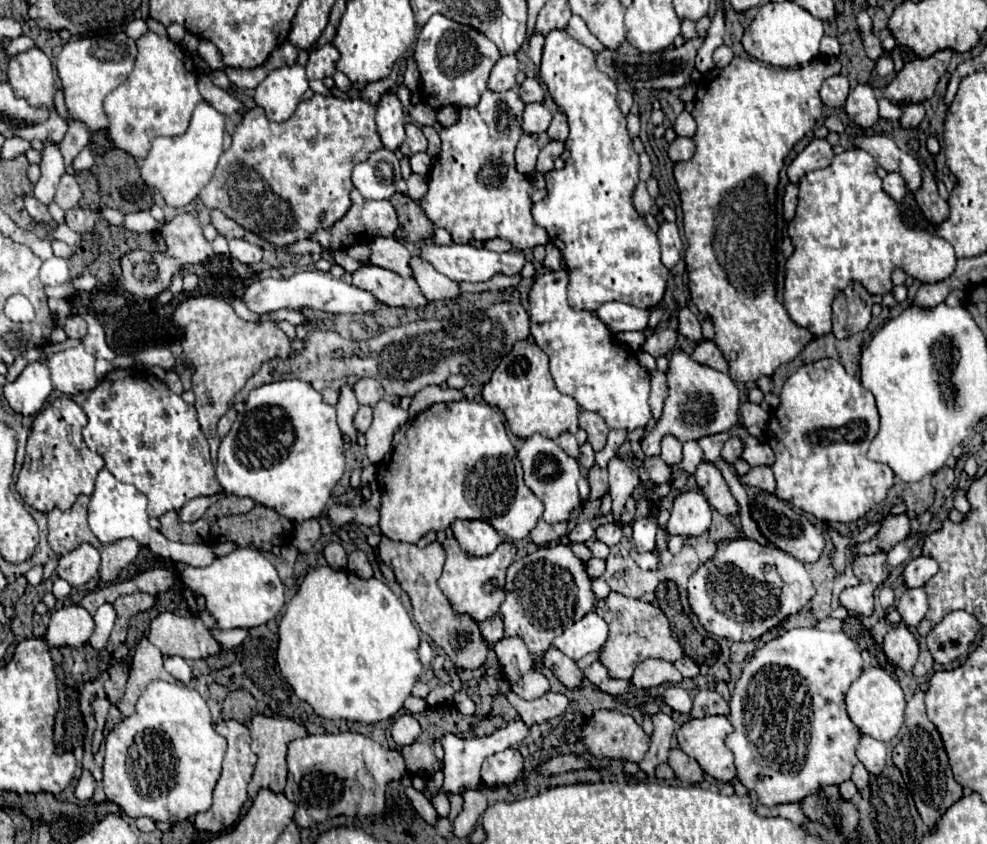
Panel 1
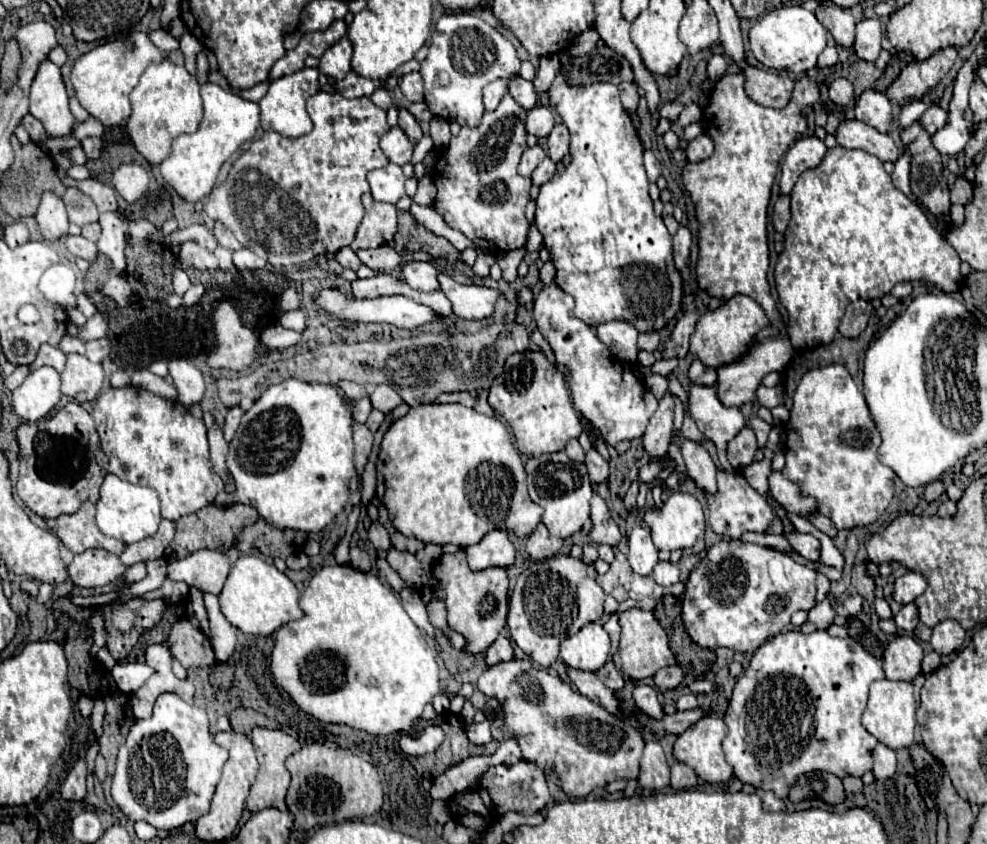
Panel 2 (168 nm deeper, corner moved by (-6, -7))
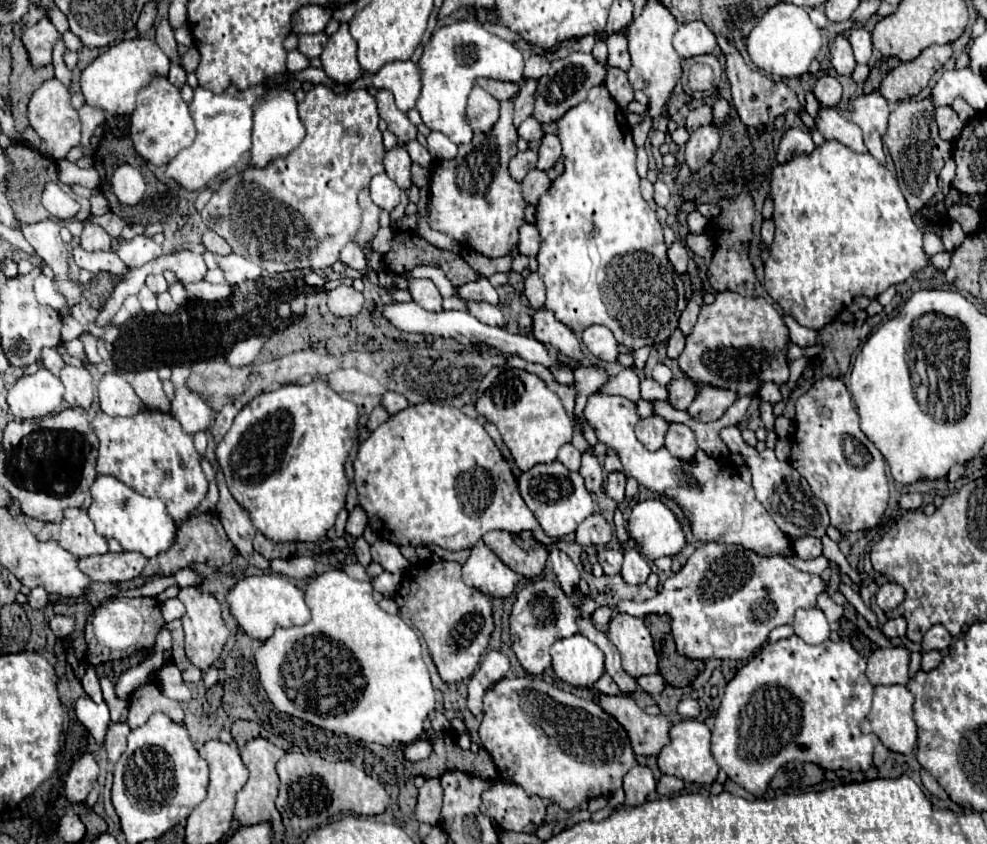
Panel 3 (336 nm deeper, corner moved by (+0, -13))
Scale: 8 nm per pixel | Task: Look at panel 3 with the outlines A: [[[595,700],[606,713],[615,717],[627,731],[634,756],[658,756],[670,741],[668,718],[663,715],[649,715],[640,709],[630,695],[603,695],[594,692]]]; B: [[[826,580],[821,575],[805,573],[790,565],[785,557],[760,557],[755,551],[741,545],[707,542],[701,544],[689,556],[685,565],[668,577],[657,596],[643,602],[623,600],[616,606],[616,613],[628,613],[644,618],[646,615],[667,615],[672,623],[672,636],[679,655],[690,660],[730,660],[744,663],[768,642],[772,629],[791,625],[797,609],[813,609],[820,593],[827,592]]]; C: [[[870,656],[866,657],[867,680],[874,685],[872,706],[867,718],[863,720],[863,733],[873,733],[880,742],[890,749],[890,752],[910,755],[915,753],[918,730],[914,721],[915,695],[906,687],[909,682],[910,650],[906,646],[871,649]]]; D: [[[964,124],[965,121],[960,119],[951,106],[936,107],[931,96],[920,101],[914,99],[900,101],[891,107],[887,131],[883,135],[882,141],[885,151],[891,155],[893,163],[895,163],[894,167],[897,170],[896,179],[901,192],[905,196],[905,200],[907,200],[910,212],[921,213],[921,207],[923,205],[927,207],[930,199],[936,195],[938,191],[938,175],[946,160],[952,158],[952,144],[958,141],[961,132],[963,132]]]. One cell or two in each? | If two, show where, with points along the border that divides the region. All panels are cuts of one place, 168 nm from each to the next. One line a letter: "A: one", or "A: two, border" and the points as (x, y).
A: one
B: one
C: two, border (905, 685), (900, 683), (878, 684), (874, 687)
D: two, border (936, 107), (934, 118), (938, 134), (944, 140), (952, 143)

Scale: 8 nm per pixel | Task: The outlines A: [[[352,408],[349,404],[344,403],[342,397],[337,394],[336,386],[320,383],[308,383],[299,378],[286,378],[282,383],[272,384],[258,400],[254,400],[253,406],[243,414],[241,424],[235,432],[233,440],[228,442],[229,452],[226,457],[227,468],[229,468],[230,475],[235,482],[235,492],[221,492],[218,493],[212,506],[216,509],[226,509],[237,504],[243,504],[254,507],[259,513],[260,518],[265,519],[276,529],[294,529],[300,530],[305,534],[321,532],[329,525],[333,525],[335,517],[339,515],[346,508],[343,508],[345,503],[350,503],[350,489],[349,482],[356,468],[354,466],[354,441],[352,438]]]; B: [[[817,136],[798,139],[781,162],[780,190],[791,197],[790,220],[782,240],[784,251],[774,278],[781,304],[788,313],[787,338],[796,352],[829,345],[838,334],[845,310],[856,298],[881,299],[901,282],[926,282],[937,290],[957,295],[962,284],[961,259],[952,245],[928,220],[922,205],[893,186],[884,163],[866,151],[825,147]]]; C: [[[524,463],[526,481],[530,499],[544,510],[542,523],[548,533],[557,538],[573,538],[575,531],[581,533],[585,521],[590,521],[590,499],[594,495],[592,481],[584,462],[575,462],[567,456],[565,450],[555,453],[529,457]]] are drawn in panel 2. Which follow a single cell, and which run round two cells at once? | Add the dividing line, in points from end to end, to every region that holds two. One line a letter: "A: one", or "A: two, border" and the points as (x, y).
A: one
B: two, border (828, 149), (817, 166), (807, 169), (798, 178), (790, 190), (790, 194)
C: one

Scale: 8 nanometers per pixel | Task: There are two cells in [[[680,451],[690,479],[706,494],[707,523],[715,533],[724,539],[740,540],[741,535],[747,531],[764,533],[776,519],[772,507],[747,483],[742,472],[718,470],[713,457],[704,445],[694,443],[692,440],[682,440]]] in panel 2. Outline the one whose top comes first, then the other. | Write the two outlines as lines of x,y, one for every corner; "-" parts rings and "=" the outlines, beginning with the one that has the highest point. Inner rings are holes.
682,440
681,456
683,457
690,479
704,494
714,495
718,491
718,469
709,451
700,443
=
718,470
718,491
714,495
706,494
708,504
707,523
711,529
724,539
740,540
744,532
764,533
771,522
776,519
776,514
763,496
759,495
742,472
728,472

